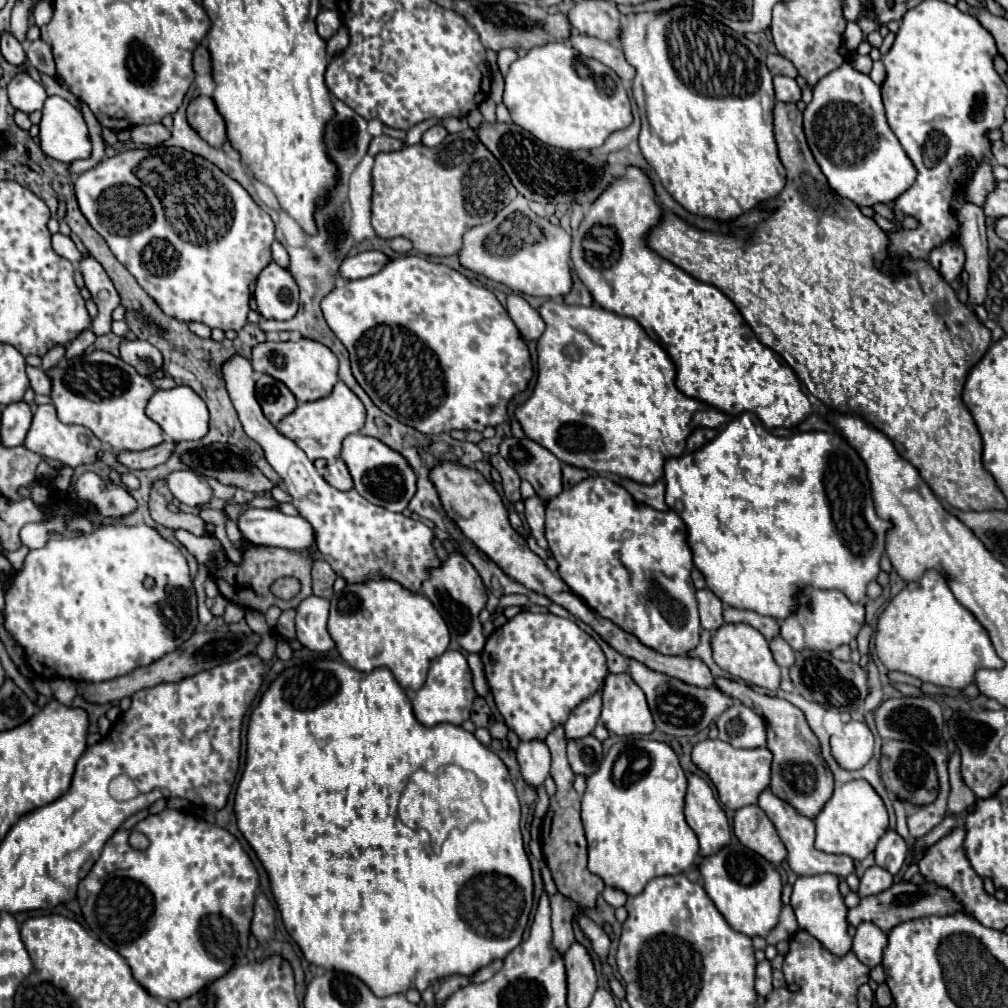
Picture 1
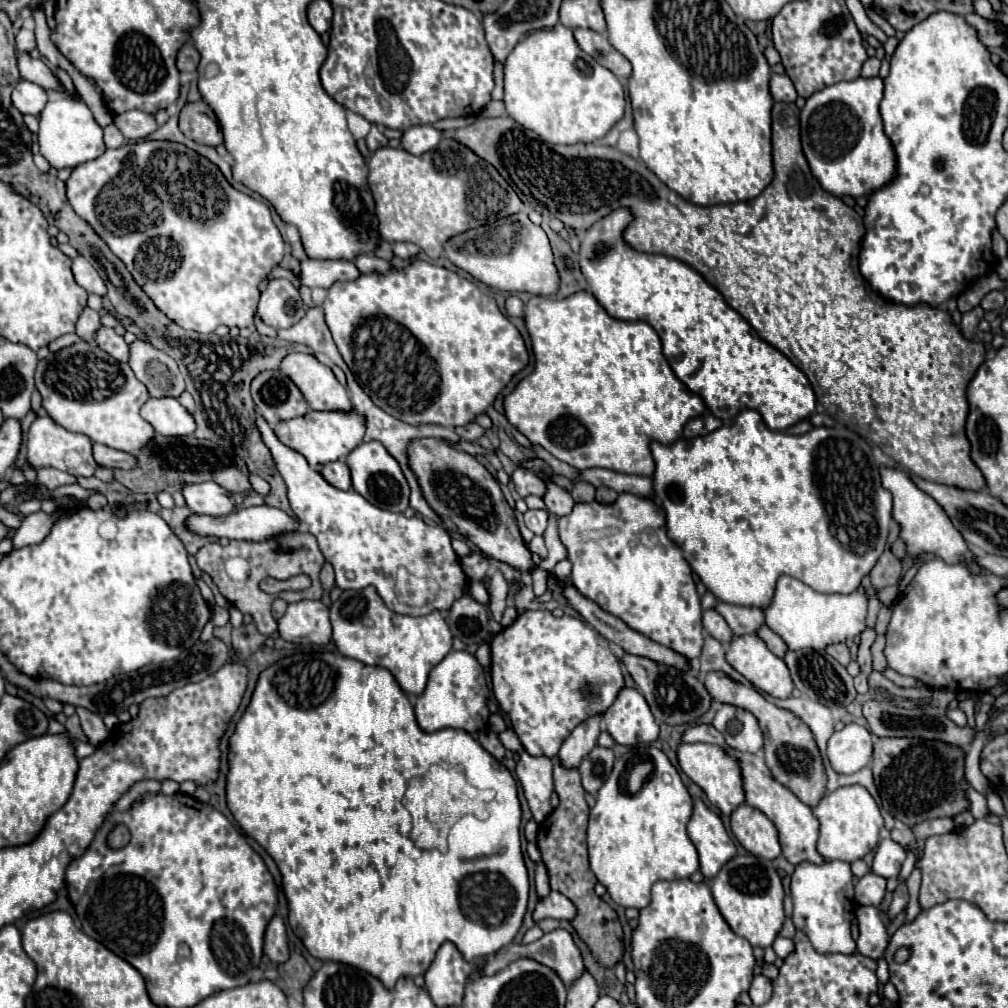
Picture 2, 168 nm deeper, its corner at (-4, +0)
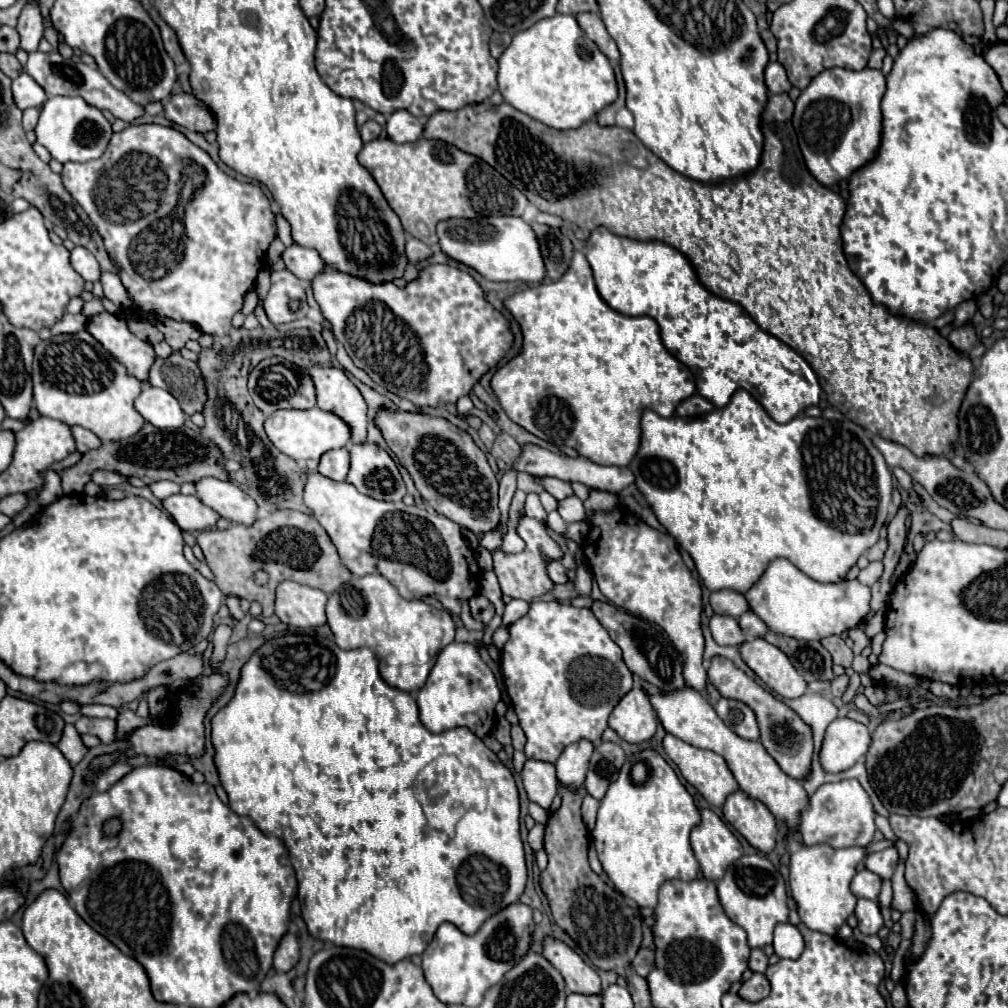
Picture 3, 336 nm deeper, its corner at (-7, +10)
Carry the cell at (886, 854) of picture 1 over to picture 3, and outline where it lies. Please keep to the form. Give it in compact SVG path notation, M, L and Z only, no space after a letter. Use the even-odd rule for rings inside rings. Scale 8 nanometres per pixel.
M889 846L881 852L873 852L871 856L865 858L867 870L879 874L881 878L891 878L897 868L897 862L899 862L899 852L895 846Z

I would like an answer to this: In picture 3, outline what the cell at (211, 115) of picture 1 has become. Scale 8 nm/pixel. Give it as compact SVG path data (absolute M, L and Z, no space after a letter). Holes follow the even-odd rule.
M185 92L173 94L171 102L165 106L165 116L171 122L195 132L211 132L217 128L217 122L209 108L199 98Z

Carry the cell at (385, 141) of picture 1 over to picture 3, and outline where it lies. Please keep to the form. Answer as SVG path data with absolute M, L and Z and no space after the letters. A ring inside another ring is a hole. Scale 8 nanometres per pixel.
M367 120L361 128L359 128L359 132L361 132L361 138L363 138L363 142L367 144L367 142L371 142L371 140L375 140L375 138L379 138L381 136L381 132L383 132L383 128L375 122L375 120Z

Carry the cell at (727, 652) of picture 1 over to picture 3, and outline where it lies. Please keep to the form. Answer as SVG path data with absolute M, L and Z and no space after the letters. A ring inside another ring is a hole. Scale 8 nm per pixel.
M765 638L745 640L739 652L743 662L779 696L795 698L807 692L807 682L793 668L787 654Z

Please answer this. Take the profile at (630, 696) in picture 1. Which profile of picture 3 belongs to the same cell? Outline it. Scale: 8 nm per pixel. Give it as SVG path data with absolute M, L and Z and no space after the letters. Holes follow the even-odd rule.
M631 688L609 716L609 726L631 744L649 740L657 732L657 714L643 688Z

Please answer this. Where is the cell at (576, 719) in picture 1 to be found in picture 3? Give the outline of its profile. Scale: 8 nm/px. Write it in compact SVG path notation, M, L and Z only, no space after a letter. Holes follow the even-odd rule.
M579 740L569 744L555 762L559 782L567 784L569 788L577 788L579 784L583 784L591 752L593 744L589 740Z

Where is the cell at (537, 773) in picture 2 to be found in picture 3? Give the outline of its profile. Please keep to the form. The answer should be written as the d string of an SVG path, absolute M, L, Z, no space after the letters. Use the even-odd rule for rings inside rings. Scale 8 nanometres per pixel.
M529 758L523 766L521 778L529 800L537 802L543 808L549 808L557 794L557 784L559 784L555 766L551 762Z

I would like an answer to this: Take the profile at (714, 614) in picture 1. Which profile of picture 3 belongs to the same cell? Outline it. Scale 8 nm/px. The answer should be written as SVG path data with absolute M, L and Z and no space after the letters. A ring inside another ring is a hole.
M715 614L715 616L711 616L709 628L711 628L715 642L721 646L739 646L741 642L745 642L743 630L733 616Z

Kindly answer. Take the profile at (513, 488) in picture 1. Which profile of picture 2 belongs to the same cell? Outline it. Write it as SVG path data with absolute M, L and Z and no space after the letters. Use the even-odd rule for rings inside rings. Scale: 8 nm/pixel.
M522 466L514 472L512 482L514 482L514 486L516 486L518 494L520 494L520 496L524 496L524 498L526 498L526 496L530 496L530 494L544 498L544 494L546 494L546 484L544 484L544 480L542 480L542 478L538 478L534 472L530 472L530 470L526 470L526 468L522 468Z

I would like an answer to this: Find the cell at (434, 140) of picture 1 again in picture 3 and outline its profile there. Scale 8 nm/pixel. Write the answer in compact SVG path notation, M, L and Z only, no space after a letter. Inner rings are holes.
M399 110L387 118L385 130L389 138L395 142L417 142L423 136L425 124L419 118L415 118L411 112Z

